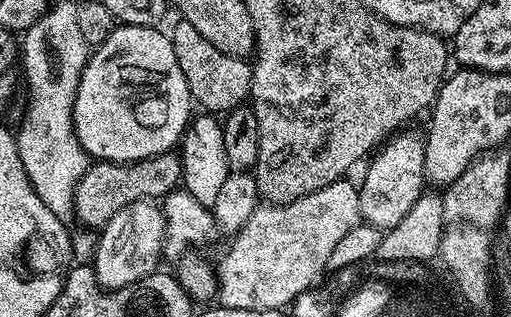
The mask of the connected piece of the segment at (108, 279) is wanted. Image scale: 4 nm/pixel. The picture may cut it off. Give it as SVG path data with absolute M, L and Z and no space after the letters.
M136 200L115 214L100 229L91 267L102 288L112 290L131 286L158 271L165 247L165 213L152 200Z

